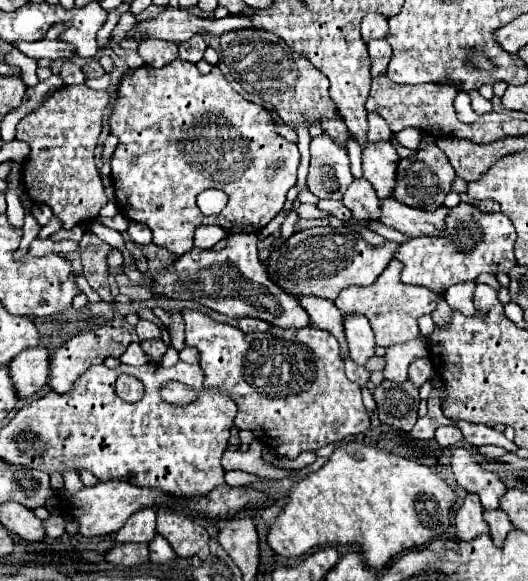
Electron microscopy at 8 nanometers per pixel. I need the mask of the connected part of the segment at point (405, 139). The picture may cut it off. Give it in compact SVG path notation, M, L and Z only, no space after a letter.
M403 129L395 135L397 143L403 145L403 147L409 147L409 149L419 149L419 143L421 143L421 133L417 129Z

